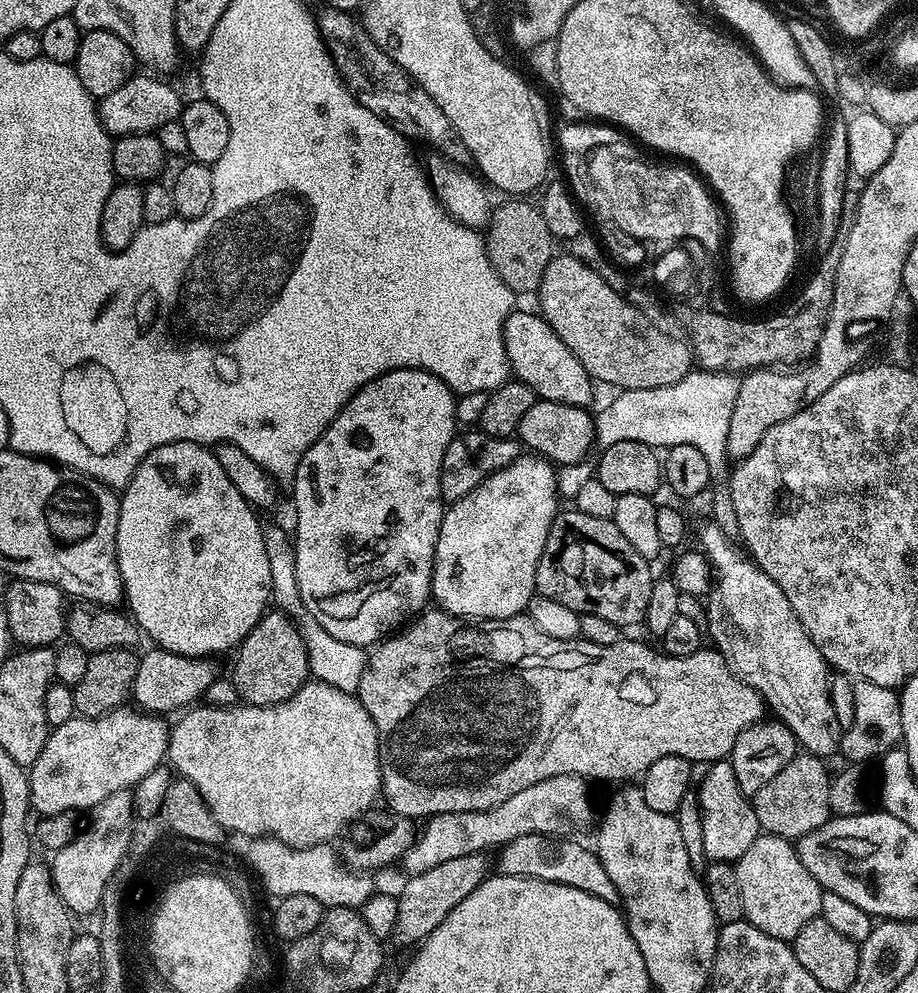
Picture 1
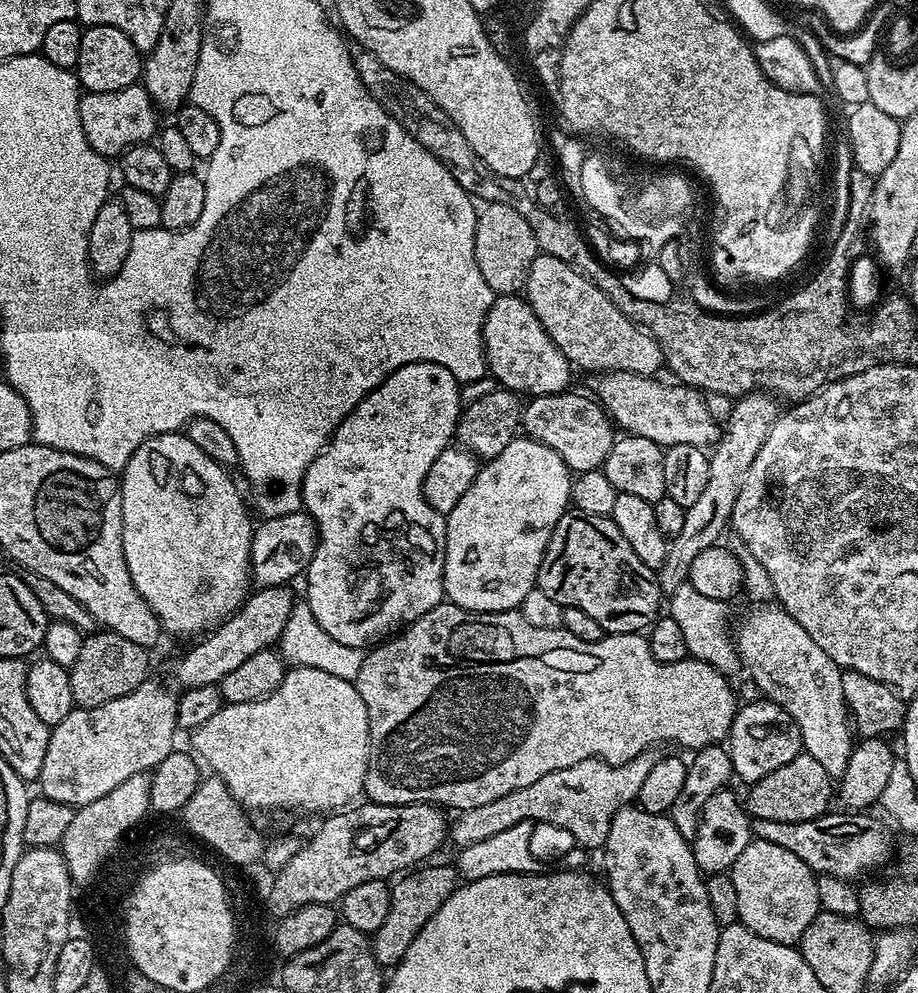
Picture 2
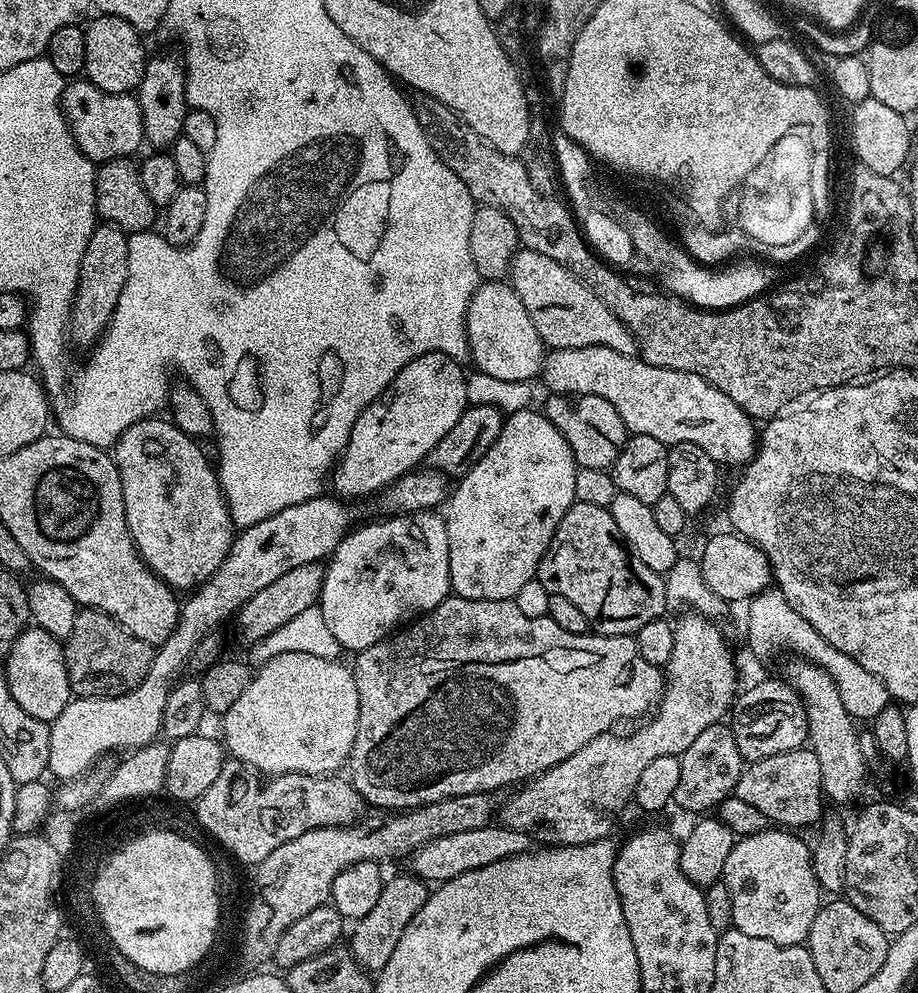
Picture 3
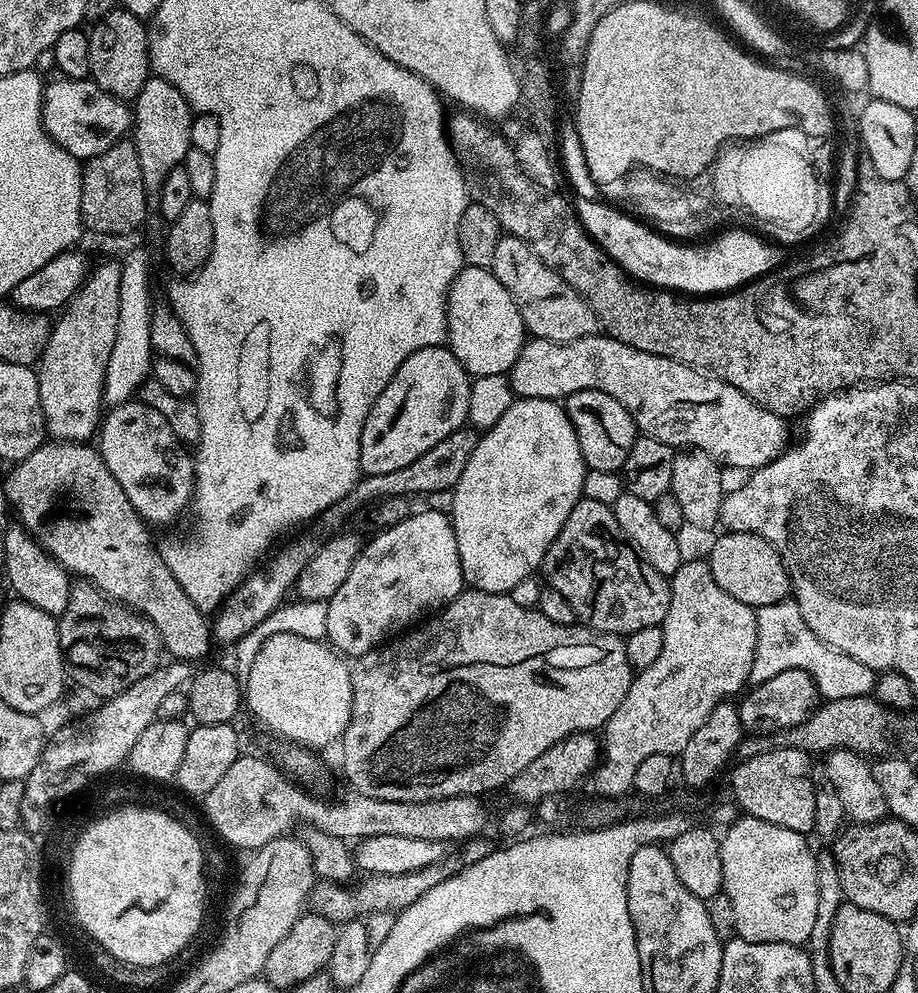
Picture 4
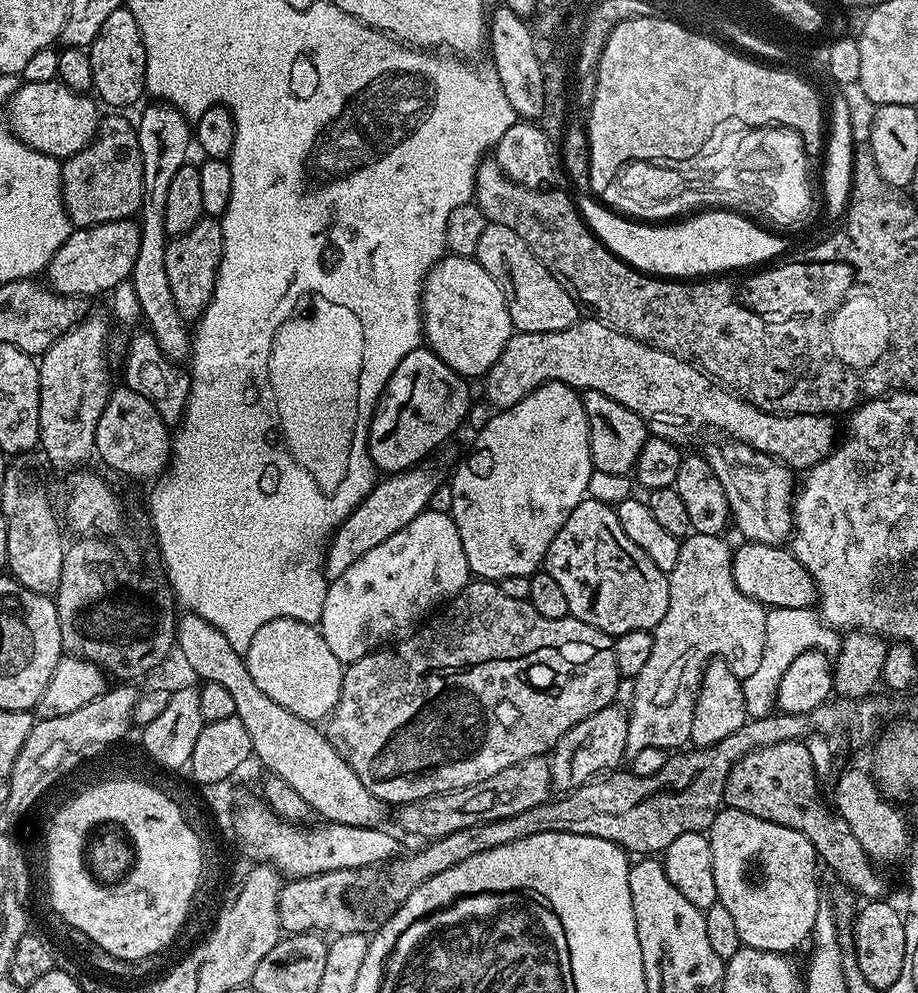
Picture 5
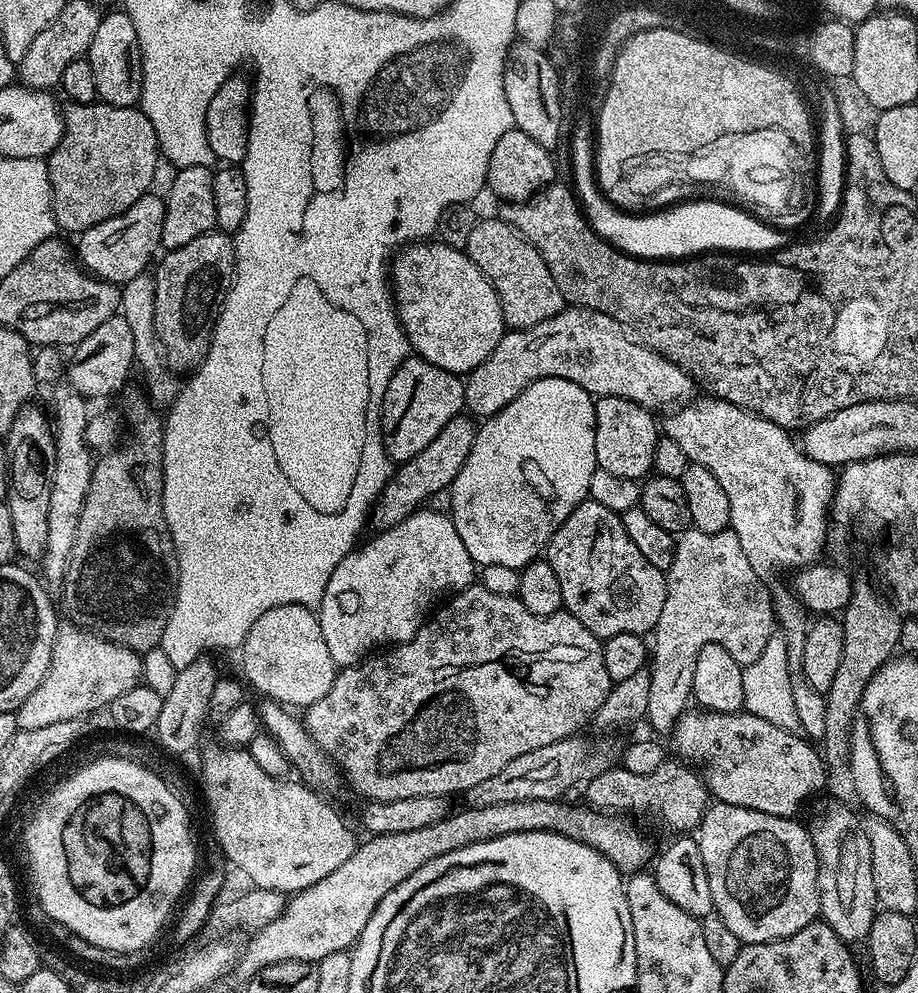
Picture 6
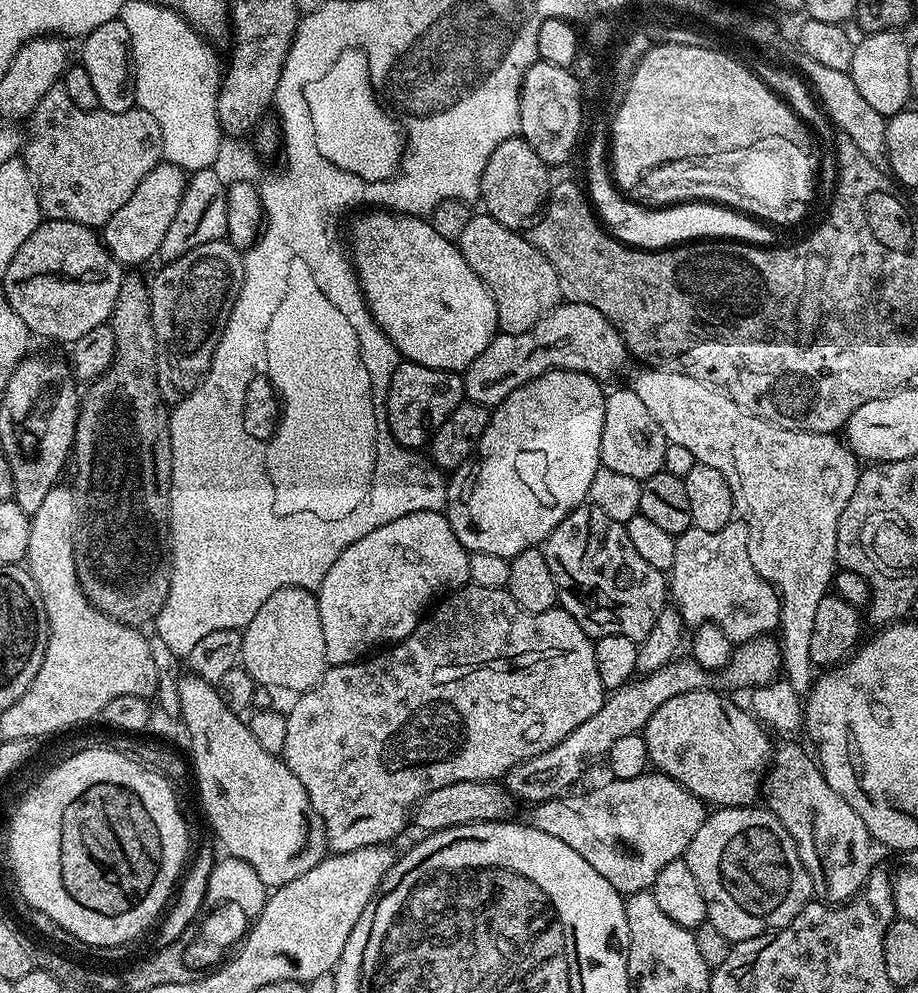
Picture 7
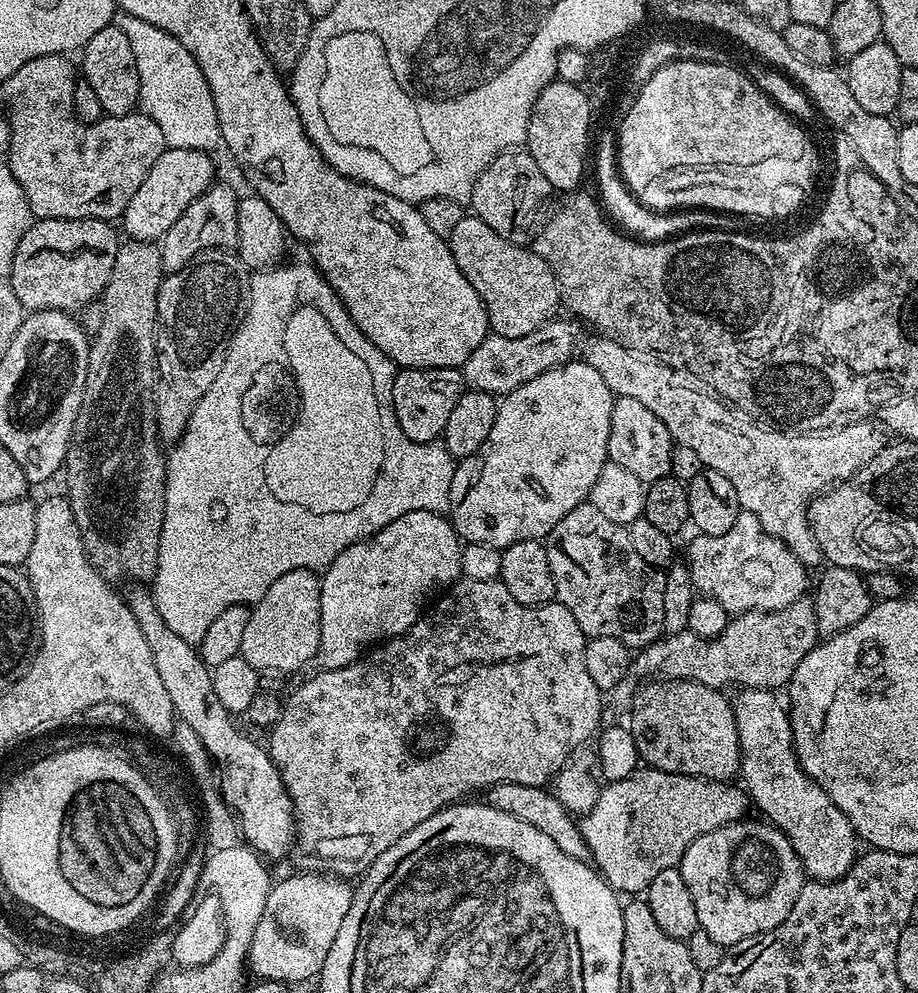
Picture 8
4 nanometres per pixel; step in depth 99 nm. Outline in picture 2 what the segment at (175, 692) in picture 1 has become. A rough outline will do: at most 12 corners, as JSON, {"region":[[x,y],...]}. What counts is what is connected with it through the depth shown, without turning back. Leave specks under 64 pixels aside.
{"region":[[288,586],[257,587],[176,664],[185,689],[219,685],[272,648]]}

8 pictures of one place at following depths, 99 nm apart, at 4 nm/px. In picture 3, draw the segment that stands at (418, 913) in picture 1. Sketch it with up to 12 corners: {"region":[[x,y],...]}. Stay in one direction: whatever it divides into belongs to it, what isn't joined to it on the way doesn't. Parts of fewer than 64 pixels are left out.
{"region":[[419,876],[385,879],[355,921],[350,951],[369,974],[390,962],[430,888]]}

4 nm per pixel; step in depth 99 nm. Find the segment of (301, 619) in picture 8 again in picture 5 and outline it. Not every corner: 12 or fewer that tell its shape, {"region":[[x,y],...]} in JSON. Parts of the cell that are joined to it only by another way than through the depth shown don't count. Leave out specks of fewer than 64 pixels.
{"region":[[274,618],[243,658],[290,714],[332,715],[345,665],[317,625]]}

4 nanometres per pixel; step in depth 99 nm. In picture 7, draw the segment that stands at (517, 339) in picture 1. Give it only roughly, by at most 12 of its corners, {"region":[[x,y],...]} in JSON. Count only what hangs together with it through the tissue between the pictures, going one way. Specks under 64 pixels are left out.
{"region":[[368,210],[350,259],[407,363],[463,373],[500,326],[427,219]]}

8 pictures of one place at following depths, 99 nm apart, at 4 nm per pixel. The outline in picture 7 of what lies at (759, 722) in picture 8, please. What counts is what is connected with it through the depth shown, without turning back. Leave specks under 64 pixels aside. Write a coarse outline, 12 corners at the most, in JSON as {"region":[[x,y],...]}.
{"region":[[800,744],[763,781],[813,893],[839,906],[872,875],[874,841]]}

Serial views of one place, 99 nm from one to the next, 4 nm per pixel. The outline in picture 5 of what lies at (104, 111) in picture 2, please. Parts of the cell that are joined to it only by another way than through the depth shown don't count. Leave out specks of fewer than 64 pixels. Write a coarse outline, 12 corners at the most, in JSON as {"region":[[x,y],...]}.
{"region":[[58,78],[7,101],[23,144],[63,162],[96,137],[102,112]]}

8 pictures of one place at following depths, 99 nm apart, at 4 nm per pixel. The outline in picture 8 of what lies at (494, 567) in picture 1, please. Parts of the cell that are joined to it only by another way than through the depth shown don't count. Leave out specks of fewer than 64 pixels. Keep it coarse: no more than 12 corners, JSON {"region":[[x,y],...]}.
{"region":[[569,362],[457,463],[461,541],[543,541],[609,463],[613,399]]}

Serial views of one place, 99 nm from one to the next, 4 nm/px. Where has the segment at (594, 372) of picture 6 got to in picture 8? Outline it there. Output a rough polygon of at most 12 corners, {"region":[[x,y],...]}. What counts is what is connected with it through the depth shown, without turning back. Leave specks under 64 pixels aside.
{"region":[[573,321],[522,338],[489,334],[466,358],[464,383],[503,398],[567,364]]}

